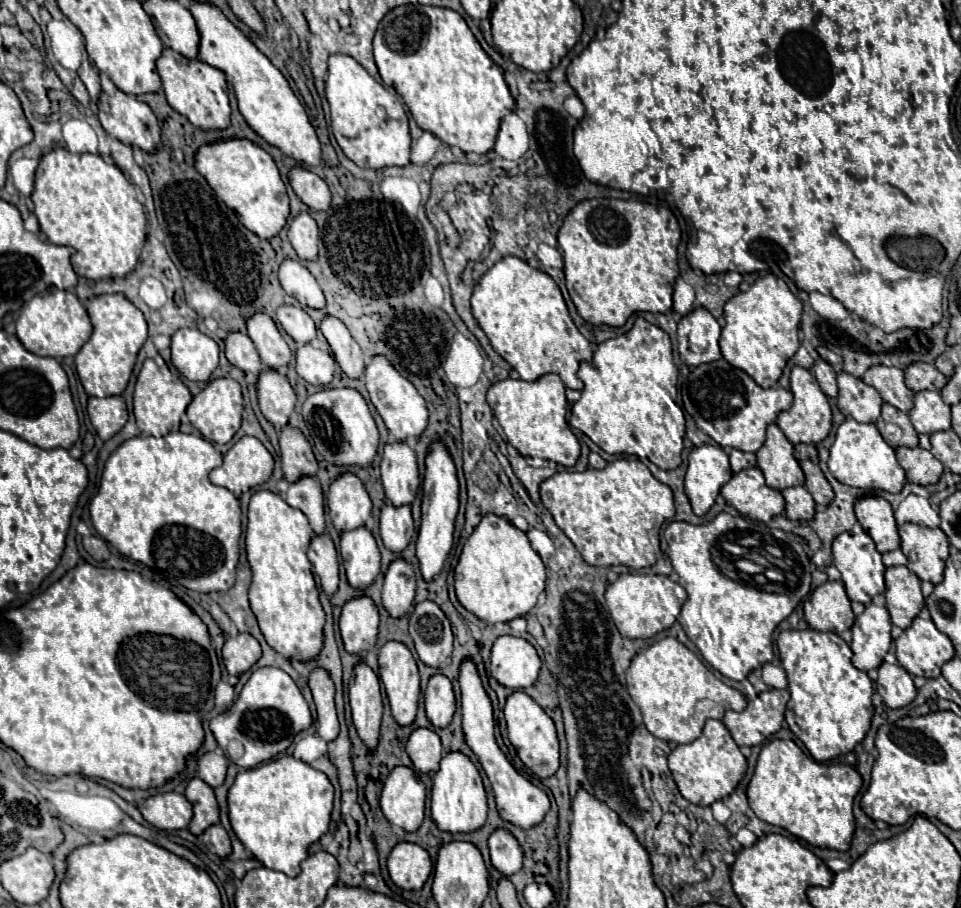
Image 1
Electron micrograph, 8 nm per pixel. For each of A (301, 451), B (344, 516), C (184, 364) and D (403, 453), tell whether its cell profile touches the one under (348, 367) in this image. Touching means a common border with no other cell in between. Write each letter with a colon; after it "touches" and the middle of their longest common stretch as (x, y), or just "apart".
A: apart
B: apart
C: apart
D: apart

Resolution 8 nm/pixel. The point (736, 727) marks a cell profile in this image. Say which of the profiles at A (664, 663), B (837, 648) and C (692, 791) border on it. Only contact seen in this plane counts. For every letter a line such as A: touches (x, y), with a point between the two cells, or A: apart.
A: touches (735, 711)
B: touches (786, 706)
C: touches (729, 733)

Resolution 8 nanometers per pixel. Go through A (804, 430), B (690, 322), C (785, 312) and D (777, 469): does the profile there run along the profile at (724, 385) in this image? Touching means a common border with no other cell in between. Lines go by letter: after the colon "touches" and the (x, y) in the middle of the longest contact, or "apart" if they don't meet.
A: touches (789, 408)
B: touches (705, 362)
C: touches (748, 374)
D: touches (765, 436)

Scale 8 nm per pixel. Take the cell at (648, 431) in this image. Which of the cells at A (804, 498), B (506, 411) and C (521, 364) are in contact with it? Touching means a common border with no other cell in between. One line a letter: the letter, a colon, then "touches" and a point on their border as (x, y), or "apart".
A: apart
B: touches (567, 417)
C: touches (579, 366)

